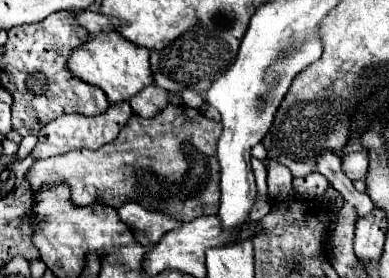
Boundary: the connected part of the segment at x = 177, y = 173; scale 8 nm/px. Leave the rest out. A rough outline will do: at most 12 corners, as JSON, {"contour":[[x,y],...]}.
{"contour":[[133,115],[97,151],[37,159],[31,191],[217,215],[221,123]]}

